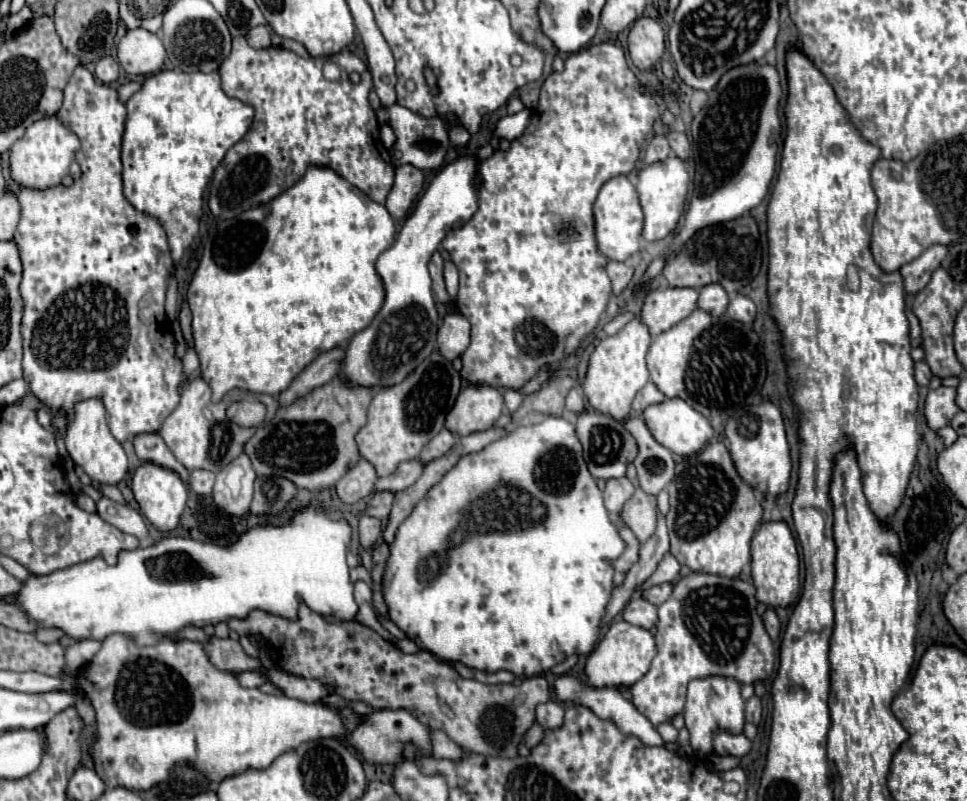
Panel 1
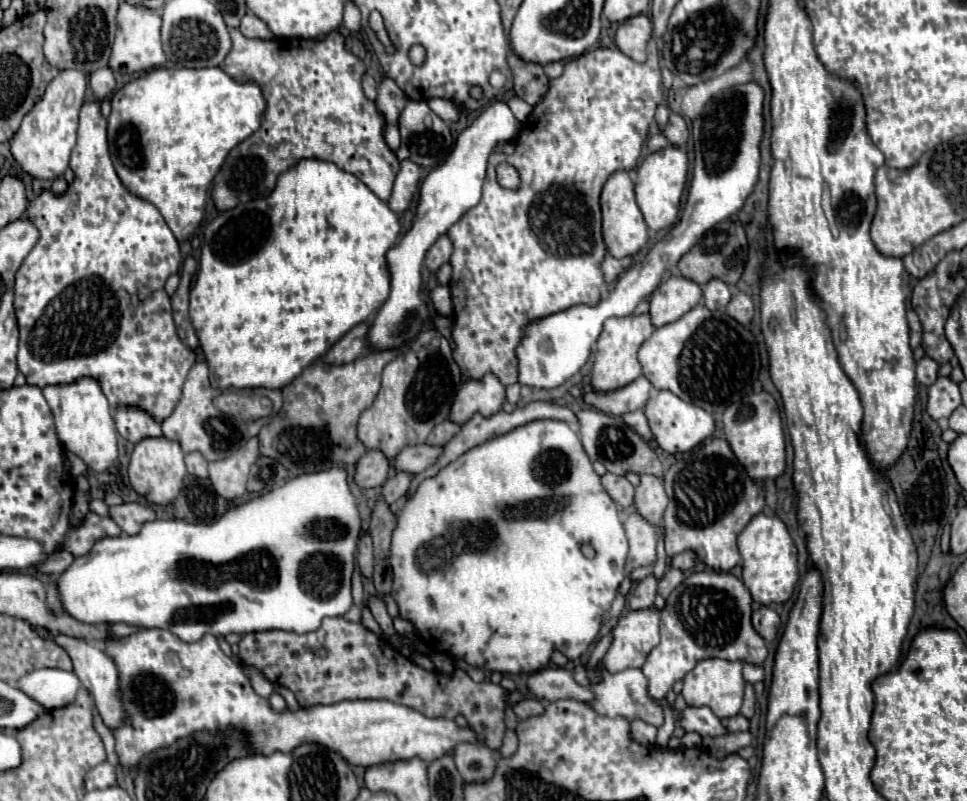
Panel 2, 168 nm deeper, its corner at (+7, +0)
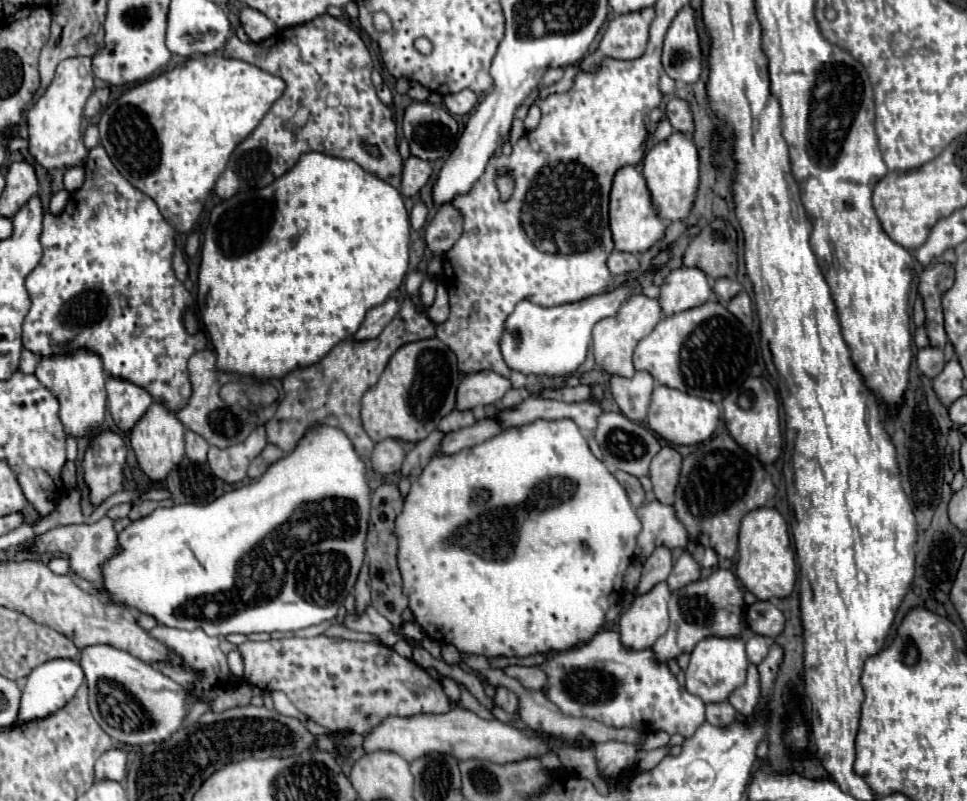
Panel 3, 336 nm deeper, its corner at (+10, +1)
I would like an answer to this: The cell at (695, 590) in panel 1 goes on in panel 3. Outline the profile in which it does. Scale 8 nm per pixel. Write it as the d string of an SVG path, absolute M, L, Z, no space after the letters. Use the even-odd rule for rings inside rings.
M719 569L707 579L689 583L683 589L673 591L671 601L669 601L669 615L671 615L671 625L669 631L657 639L653 645L653 651L659 661L669 661L681 653L693 651L693 647L709 637L709 635L719 635L719 637L739 637L743 631L741 617L743 617L743 587L737 583L735 575L731 571Z

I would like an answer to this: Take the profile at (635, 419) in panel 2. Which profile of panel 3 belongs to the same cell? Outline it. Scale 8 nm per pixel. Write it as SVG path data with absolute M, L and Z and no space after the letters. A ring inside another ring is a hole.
M637 371L631 379L611 375L609 381L611 395L617 401L621 413L633 421L643 421L647 417L653 385L655 385L653 377L645 371Z

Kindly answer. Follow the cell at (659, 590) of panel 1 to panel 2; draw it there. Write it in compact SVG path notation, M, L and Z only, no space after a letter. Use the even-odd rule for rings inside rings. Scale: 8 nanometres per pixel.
M670 568L670 570L662 576L662 580L658 582L658 594L660 594L662 598L668 598L668 594L670 594L682 580L684 580L684 572L682 572L682 570L676 570L676 568Z

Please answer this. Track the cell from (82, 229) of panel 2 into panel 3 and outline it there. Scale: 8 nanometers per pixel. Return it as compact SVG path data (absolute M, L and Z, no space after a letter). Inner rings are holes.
M103 147L89 151L85 183L71 193L65 209L61 215L45 213L43 219L43 259L25 281L31 295L31 309L23 321L23 345L41 357L87 347L101 355L109 375L133 381L173 411L183 409L191 397L187 361L197 349L205 349L209 339L203 329L189 335L183 325L183 315L187 307L195 309L195 301L171 267L175 229L163 219L155 201L135 189L115 169Z

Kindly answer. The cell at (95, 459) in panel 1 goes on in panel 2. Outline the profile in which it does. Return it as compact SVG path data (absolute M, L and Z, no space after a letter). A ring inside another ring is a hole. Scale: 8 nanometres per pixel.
M82 378L64 386L46 386L44 398L52 408L56 434L64 448L82 458L90 470L106 472L118 458L118 442L114 418L100 384L94 378Z

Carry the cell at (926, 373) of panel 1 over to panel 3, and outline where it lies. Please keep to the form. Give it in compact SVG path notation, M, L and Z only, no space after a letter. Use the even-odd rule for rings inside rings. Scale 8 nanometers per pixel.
M923 347L919 349L917 353L917 365L919 369L929 377L937 377L941 373L941 369L945 367L945 357L943 357L943 351L937 349L937 347Z

